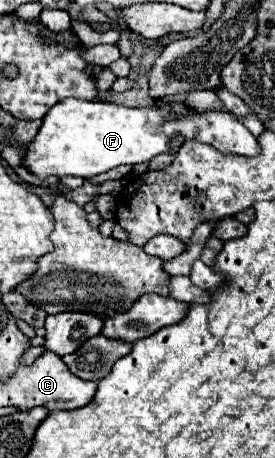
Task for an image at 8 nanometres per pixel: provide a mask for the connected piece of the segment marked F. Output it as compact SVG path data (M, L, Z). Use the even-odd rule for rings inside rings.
M65 98L61 102L57 102L45 116L43 116L43 124L39 126L39 132L35 136L33 142L29 142L29 148L25 148L25 160L23 166L39 176L41 180L55 176L55 178L63 178L63 176L79 176L79 178L93 178L101 172L107 172L111 168L117 168L121 164L141 164L141 162L149 162L151 158L155 158L157 154L169 152L169 138L175 134L185 136L187 140L195 138L201 140L205 144L211 144L213 148L217 148L221 154L225 156L255 156L259 154L259 144L255 140L255 136L251 136L251 132L247 132L247 128L243 126L243 122L239 118L235 118L233 114L223 114L223 112L203 112L197 114L195 110L189 110L185 104L167 104L167 106L159 106L161 102L155 102L153 108L127 108L123 104L115 104L115 102L89 102L89 100L79 100L79 98Z

